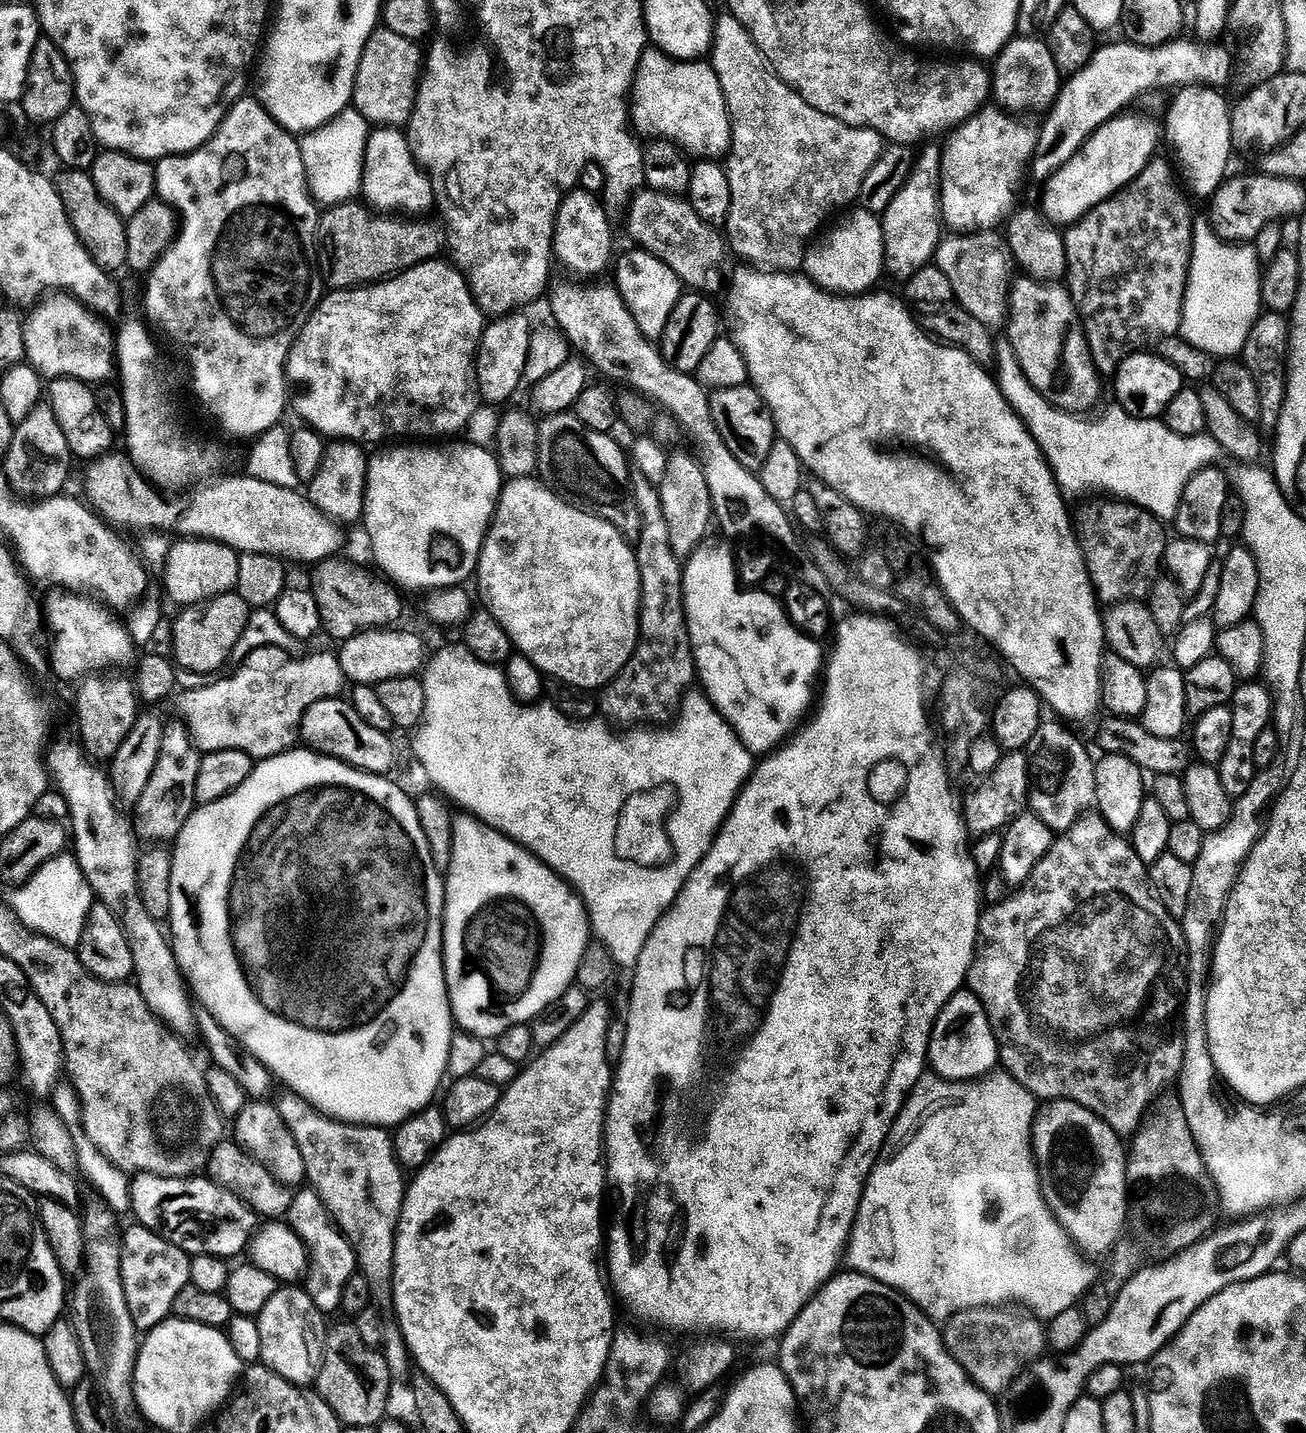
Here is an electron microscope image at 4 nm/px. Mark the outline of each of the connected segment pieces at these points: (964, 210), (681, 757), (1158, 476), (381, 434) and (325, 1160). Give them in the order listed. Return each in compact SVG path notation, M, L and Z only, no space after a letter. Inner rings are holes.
M985 106L947 137L948 145L942 148L939 162L938 209L949 233L983 234L995 229L995 224L1003 225L1017 207L1016 187L1024 171L1029 171L1034 136L1014 121L1003 111Z
M457 642L444 648L436 657L429 659L422 679L426 690L426 704L423 716L420 717L412 736L412 752L415 763L426 770L429 781L436 784L456 804L461 804L465 813L471 814L483 824L489 824L503 836L523 844L543 862L552 868L563 880L567 880L576 890L577 896L584 901L588 910L588 923L595 939L610 950L612 959L621 969L635 969L638 958L642 958L642 950L658 922L684 888L692 871L699 866L702 858L712 848L712 843L720 834L720 828L732 807L740 799L740 792L754 771L754 756L738 738L738 734L726 721L707 696L700 690L688 690L684 693L678 715L671 726L644 726L639 730L628 730L625 736L619 736L607 728L609 725L597 722L576 723L568 720L551 703L540 702L535 706L525 706L512 698L508 688L507 675L499 667L492 667L476 660L474 654Z
M1007 342L997 343L995 367L1000 368L998 383L1006 402L1020 416L1028 433L1038 442L1040 452L1052 467L1056 482L1065 493L1080 492L1088 487L1101 488L1104 491L1101 493L1111 494L1127 503L1142 506L1161 522L1172 522L1178 514L1180 499L1192 475L1213 467L1217 463L1215 460L1221 459L1220 447L1218 442L1214 442L1212 436L1207 434L1179 436L1170 431L1159 419L1130 418L1128 413L1119 406L1112 406L1102 420L1096 420L1093 424L1088 421L1088 418L1079 418L1077 415L1060 411L1049 400L1042 398L1042 394L1038 394L1034 386L1030 386L1016 353Z
M437 258L437 259L434 259L434 260L427 260L427 261L426 261L426 262L422 262L422 263L421 263L421 264L415 264L415 266L413 266L413 267L412 267L412 268L407 268L407 269L406 269L406 270L405 270L405 271L404 271L404 272L401 272L401 273L399 273L399 274L397 274L397 275L395 275L395 276L393 276L393 277L391 277L391 278L389 278L389 279L387 279L387 280L381 280L381 281L379 281L379 282L377 282L377 283L375 283L375 284L369 284L369 285L367 285L367 286L365 286L365 287L363 287L363 288L348 288L348 289L347 289L347 290L332 290L332 291L329 291L329 292L328 292L328 293L327 293L327 294L328 294L328 295L329 295L329 296L328 296L328 297L326 297L326 298L325 298L325 300L324 300L324 301L322 301L322 302L321 302L321 304L320 304L320 305L318 305L318 306L317 306L317 308L316 308L316 309L314 309L314 308L315 308L315 307L313 307L313 308L312 308L312 309L311 309L311 312L312 312L312 311L313 311L313 312L312 312L312 317L310 317L310 316L311 316L311 312L310 312L310 315L309 315L309 316L308 316L308 317L307 317L307 319L305 319L305 320L304 320L304 321L303 321L303 324L302 324L302 327L301 327L301 328L300 328L300 329L299 329L299 332L298 332L298 335L297 335L297 338L296 338L296 340L295 340L295 341L293 341L293 343L292 343L292 348L291 348L291 349L289 349L289 351L288 351L288 359L287 359L287 363L286 363L286 380L287 380L287 383L288 383L288 384L289 384L289 385L290 385L290 396L291 396L291 399L292 399L292 400L293 400L293 401L294 401L294 404L295 404L295 400L296 400L296 412L297 412L297 414L298 414L298 415L300 415L300 416L301 416L301 418L302 418L302 419L304 419L304 420L301 420L301 421L303 421L303 423L304 423L304 424L305 424L305 425L307 425L307 427L309 427L309 428L311 428L311 429L313 429L313 430L315 430L315 431L317 431L317 432L319 432L319 433L321 433L321 434L323 434L323 435L324 435L324 436L325 436L325 437L328 437L328 436L332 436L332 437L328 437L328 438L339 438L339 439L341 439L341 440L351 440L351 441L352 441L352 443L354 443L354 444L358 444L358 445L361 445L361 446L369 446L369 445L368 445L368 444L380 444L380 443L381 443L381 444L380 444L380 445L383 445L383 444L384 444L384 443L385 443L385 442L388 442L388 441L384 441L384 442L383 442L383 440L388 440L388 439L390 439L390 438L391 438L391 436L448 436L448 435L450 435L450 434L452 434L452 433L454 433L454 432L460 432L460 431L462 431L462 430L463 430L463 428L464 428L464 427L466 427L466 426L467 426L467 424L468 424L468 423L470 423L470 422L471 422L471 420L472 420L472 394L471 394L471 392L470 392L470 384L471 384L471 385L472 385L472 369L473 369L473 366L474 366L474 357L475 357L475 355L476 355L476 353L477 353L477 351L478 351L478 349L479 349L479 346L480 346L480 342L481 342L481 340L483 340L483 338L484 338L484 330L485 330L485 327L486 327L486 317L485 317L485 315L484 315L484 313L483 313L483 312L481 312L481 310L480 310L480 308L479 308L479 307L478 307L478 305L477 305L477 304L476 304L476 299L475 299L475 298L473 298L473 297L472 297L472 292L471 292L471 291L470 291L470 289L469 289L469 288L468 288L468 281L467 281L467 280L465 280L465 279L464 279L464 276L463 276L463 273L461 273L461 272L459 272L459 271L457 271L457 269L456 269L456 268L455 268L455 267L454 267L454 266L451 266L451 265L450 265L450 264L449 264L449 263L446 263L446 262L445 262L445 264L443 264L443 262L442 262L442 261L443 261L443 259L440 259L440 258Z
M295 1094L286 1095L278 1107L290 1134L294 1134L294 1142L298 1142L298 1150L302 1150L307 1183L322 1198L333 1224L350 1242L359 1275L370 1282L373 1301L387 1305L392 1299L394 1278L391 1249L396 1246L396 1228L406 1191L406 1176L396 1158L393 1137L383 1128L333 1120L310 1101ZM368 1244L385 1244L388 1251L367 1252Z

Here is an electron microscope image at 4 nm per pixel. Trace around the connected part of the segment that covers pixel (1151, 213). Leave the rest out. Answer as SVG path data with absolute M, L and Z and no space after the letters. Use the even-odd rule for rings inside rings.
M1160 159L1149 161L1122 191L1109 200L1103 200L1083 220L1063 233L1064 253L1068 259L1066 287L1072 293L1076 311L1080 313L1080 323L1084 325L1096 370L1104 378L1111 377L1126 357L1143 349L1144 340L1152 342L1177 335L1180 323L1184 321L1184 295L1192 265L1194 219L1173 165Z

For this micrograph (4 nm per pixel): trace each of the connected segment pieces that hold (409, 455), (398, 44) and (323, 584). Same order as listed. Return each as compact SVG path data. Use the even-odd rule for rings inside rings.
M448 444L445 448L388 448L385 447L383 450L385 452L380 452L377 456L373 455L368 462L368 489L366 490L366 498L364 499L364 515L362 517L362 528L365 528L368 531L368 540L372 543L372 556L376 559L375 567L379 569L381 573L393 585L399 586L401 589L404 588L428 588L427 590L439 590L441 588L455 588L457 586L463 585L465 582L464 580L471 581L473 579L474 573L476 571L476 565L480 562L480 551L482 550L482 546L484 545L484 539L488 536L488 528L492 525L492 516L496 513L496 504L500 501L500 490L502 487L502 473L500 470L500 464L497 460L497 457L487 452L484 448L479 448L476 444Z
M377 30L366 42L352 90L351 107L376 128L403 129L416 108L416 94L422 79L421 45L387 30Z
M344 559L322 560L311 569L310 589L318 602L323 631L328 631L336 642L343 642L354 638L359 632L388 630L399 625L396 623L404 612L399 596L401 593L383 575L375 571L367 572L362 565L351 564Z

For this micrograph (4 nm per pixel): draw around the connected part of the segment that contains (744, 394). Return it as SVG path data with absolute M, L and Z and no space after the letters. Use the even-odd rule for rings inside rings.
M751 383L734 386L730 390L712 392L709 402L710 410L717 432L722 436L723 442L730 453L746 468L755 474L760 473L762 466L766 466L766 457L778 438L776 424L772 421L770 410L766 402L760 397L758 389Z

